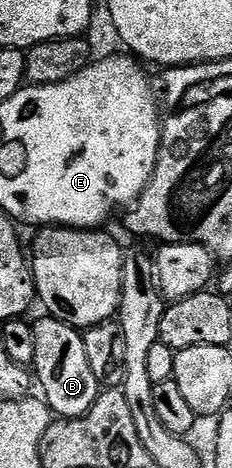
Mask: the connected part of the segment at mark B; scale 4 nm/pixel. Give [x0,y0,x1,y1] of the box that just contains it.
[32,317,100,418]

